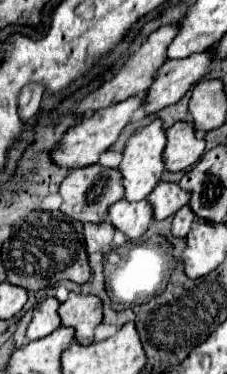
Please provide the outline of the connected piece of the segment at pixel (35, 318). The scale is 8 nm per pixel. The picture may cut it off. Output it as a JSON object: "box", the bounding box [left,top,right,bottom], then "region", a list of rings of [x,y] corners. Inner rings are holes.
{"box":[26,298,60,340],"region":[[[46,298],[42,300],[32,314],[32,322],[26,330],[28,340],[40,340],[60,328],[60,316],[58,316],[58,306],[60,302],[56,298]]]}

